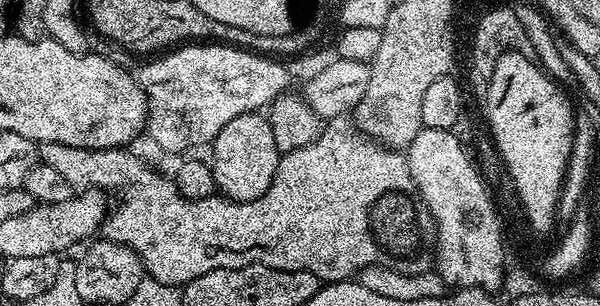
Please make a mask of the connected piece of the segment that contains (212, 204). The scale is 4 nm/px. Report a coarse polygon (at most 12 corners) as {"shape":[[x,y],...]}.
{"shape":[[347,115],[266,194],[187,200],[124,148],[40,144],[103,235],[183,286],[261,264],[429,271],[407,155]]}

